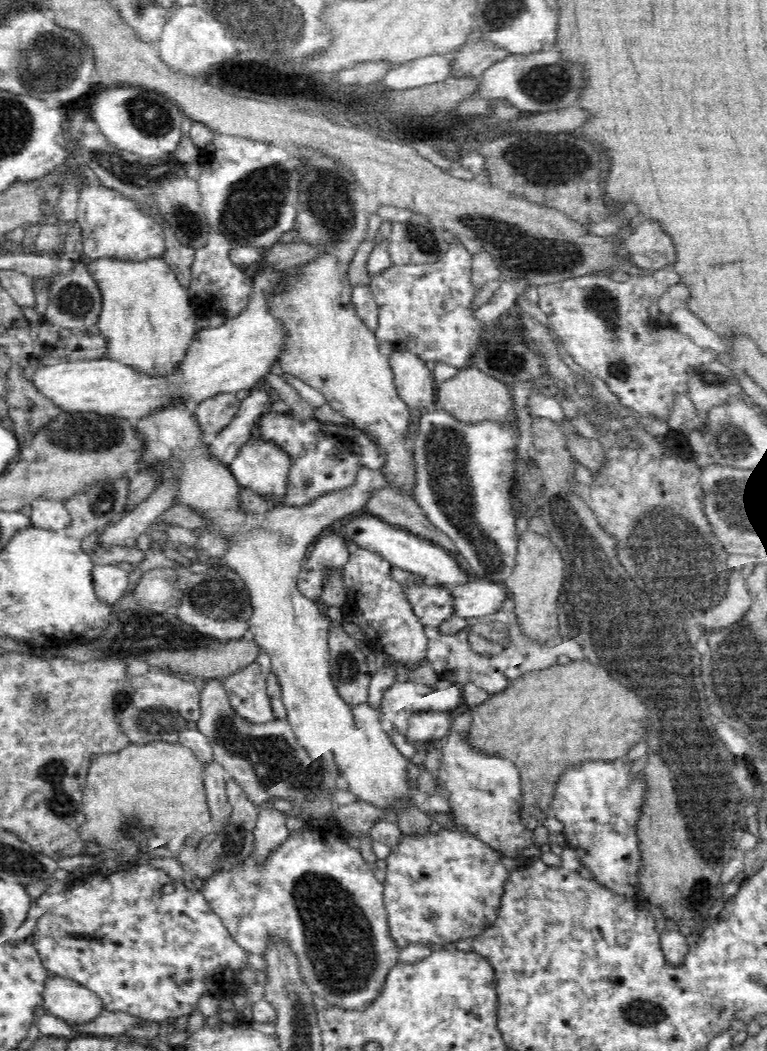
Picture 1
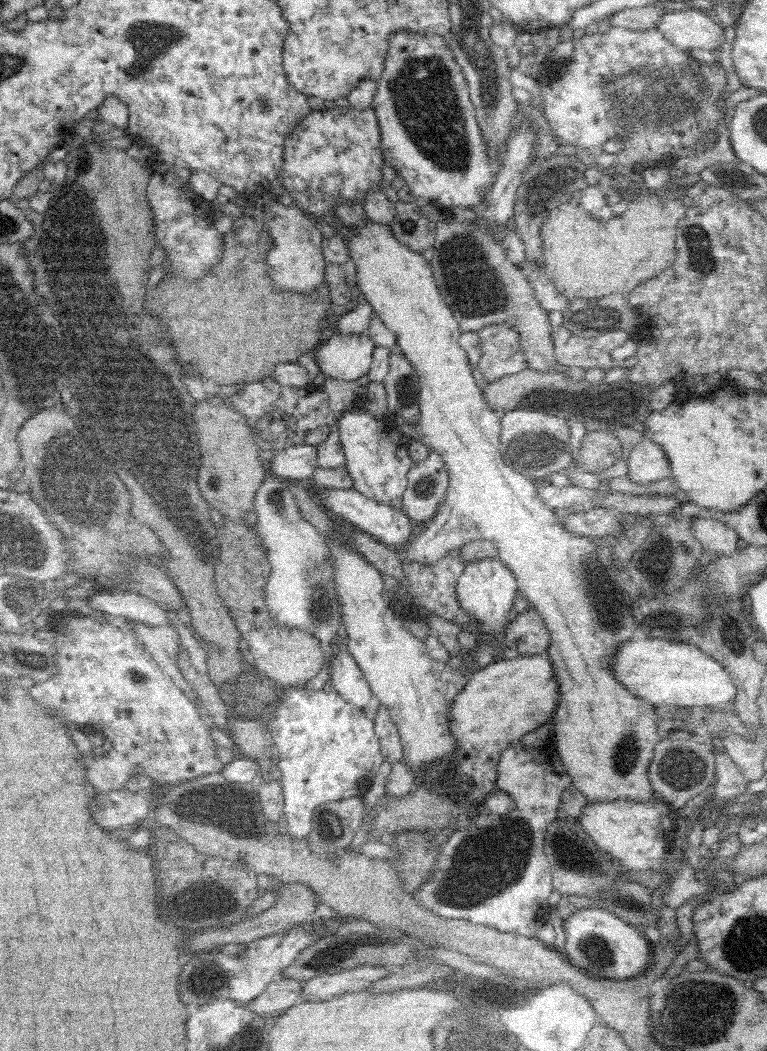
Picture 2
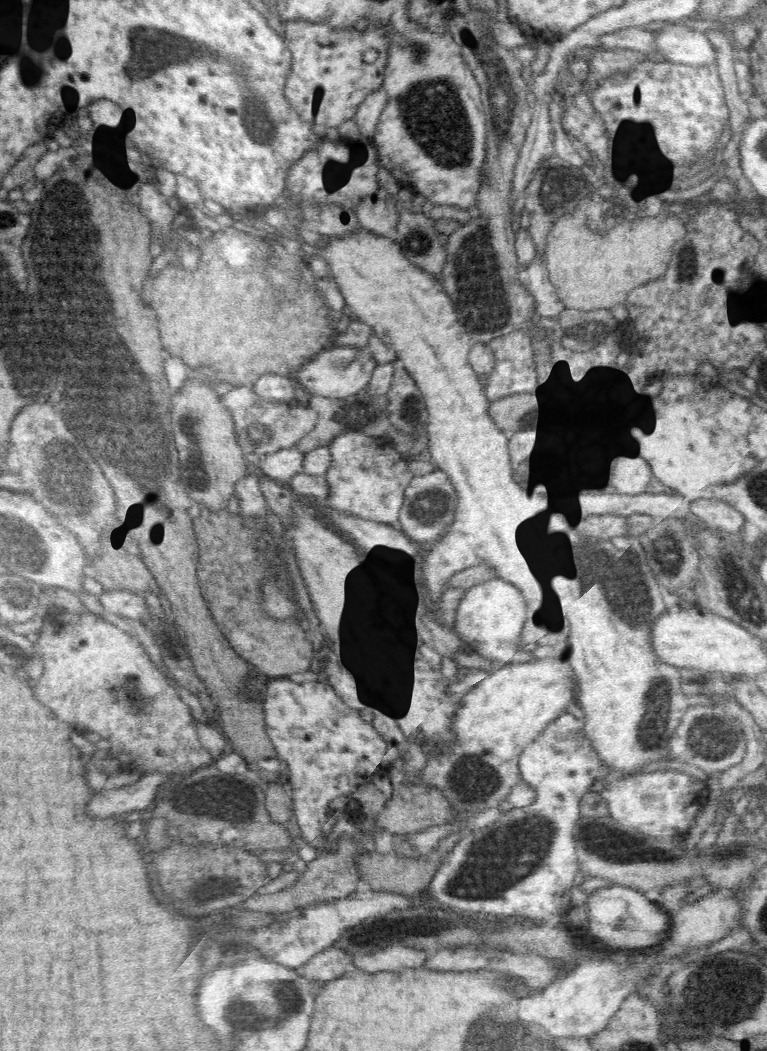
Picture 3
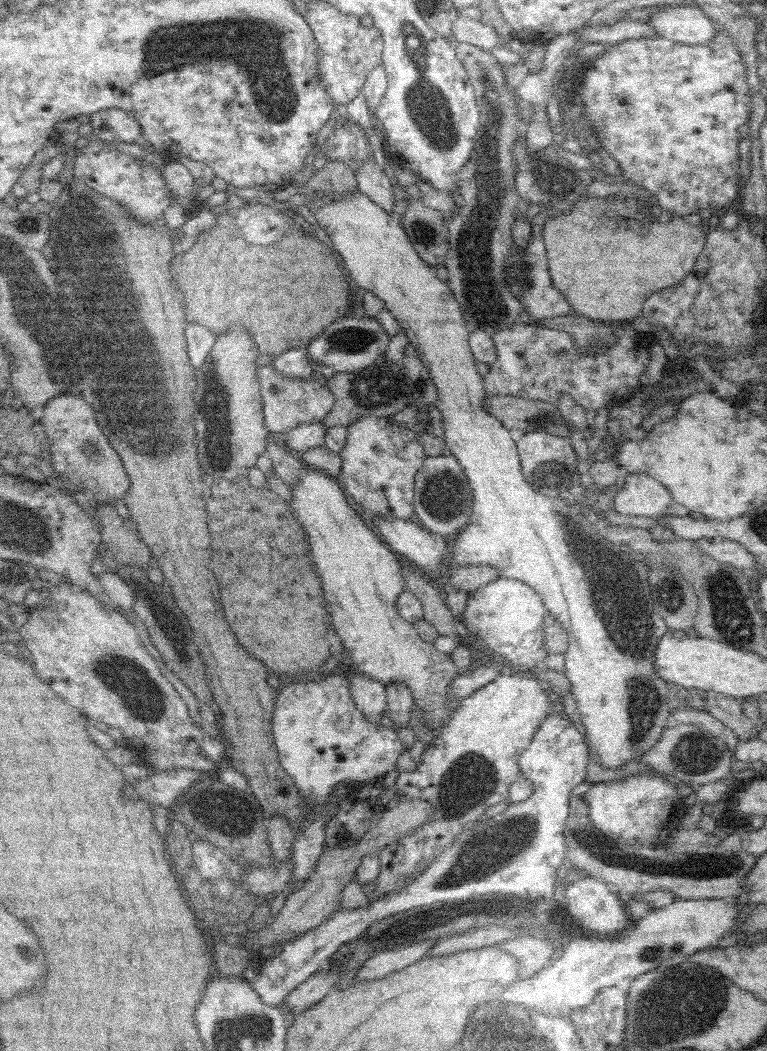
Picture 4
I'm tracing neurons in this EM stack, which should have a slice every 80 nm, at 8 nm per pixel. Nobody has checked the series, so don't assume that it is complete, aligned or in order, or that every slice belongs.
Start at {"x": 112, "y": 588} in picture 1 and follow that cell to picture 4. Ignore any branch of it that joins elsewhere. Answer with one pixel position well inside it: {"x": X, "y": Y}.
{"x": 644, "y": 495}

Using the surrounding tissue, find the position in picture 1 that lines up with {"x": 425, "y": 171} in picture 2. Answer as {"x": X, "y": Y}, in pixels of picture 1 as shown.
{"x": 344, "y": 877}

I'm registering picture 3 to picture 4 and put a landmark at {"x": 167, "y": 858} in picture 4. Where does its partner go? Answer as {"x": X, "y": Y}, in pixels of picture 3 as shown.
{"x": 144, "y": 858}

